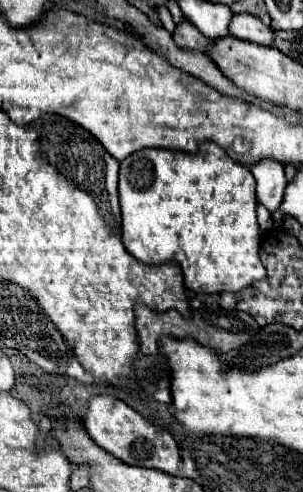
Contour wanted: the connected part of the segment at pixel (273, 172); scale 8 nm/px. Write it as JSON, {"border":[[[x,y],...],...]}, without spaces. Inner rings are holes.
{"border":[[[258,160],[250,172],[256,178],[256,198],[260,204],[264,204],[270,212],[274,212],[284,196],[286,188],[286,176],[284,176],[284,166],[274,164],[274,160]]]}

